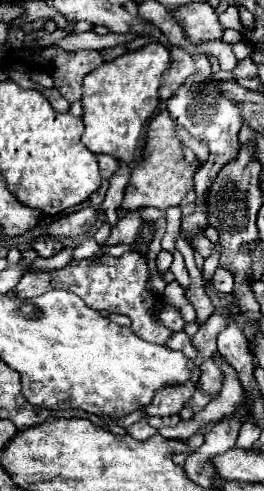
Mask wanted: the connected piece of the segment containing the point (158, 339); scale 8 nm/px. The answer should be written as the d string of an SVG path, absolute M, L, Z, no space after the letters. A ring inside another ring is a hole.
M126 252L120 258L106 254L98 262L78 260L78 262L70 262L68 266L64 266L60 270L52 270L52 272L28 272L18 282L16 296L18 298L34 298L44 292L64 288L64 290L80 296L86 302L86 306L90 306L94 310L108 310L108 312L118 312L118 314L128 316L132 320L134 334L138 334L142 340L154 342L154 344L164 344L164 340L168 340L172 330L164 328L156 320L156 314L162 308L162 304L158 298L154 298L146 290L146 280L148 280L148 264L142 254Z

